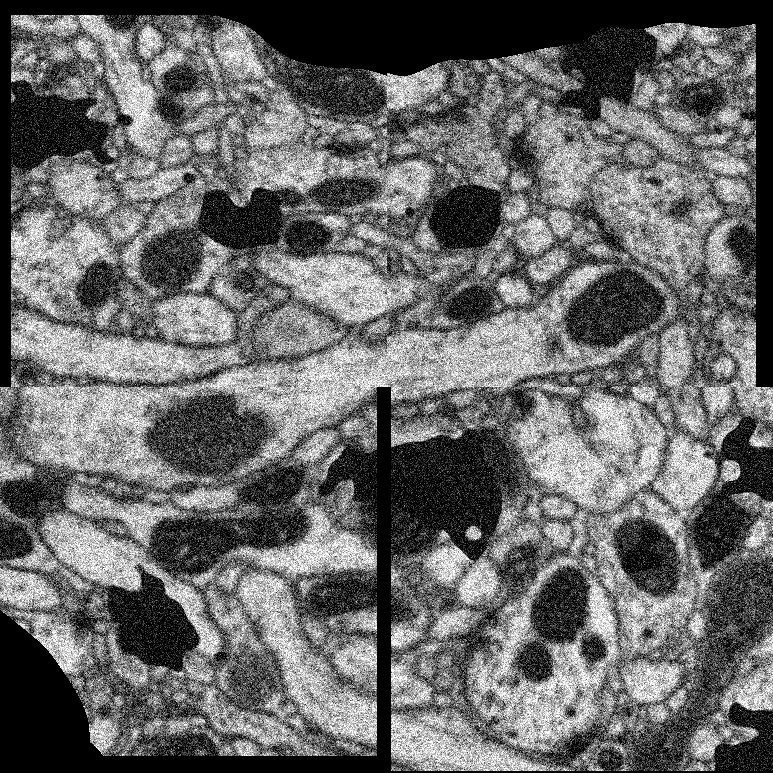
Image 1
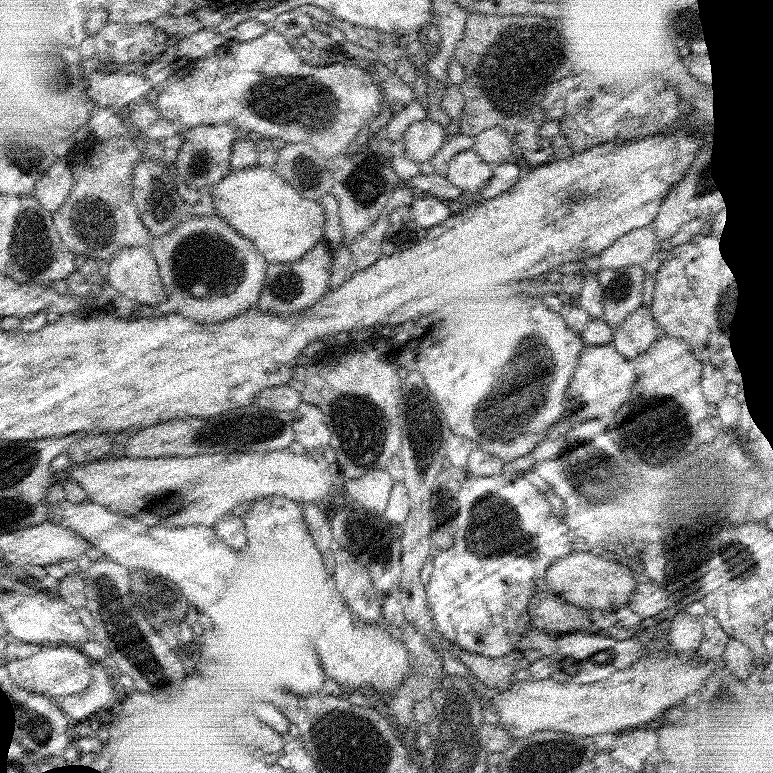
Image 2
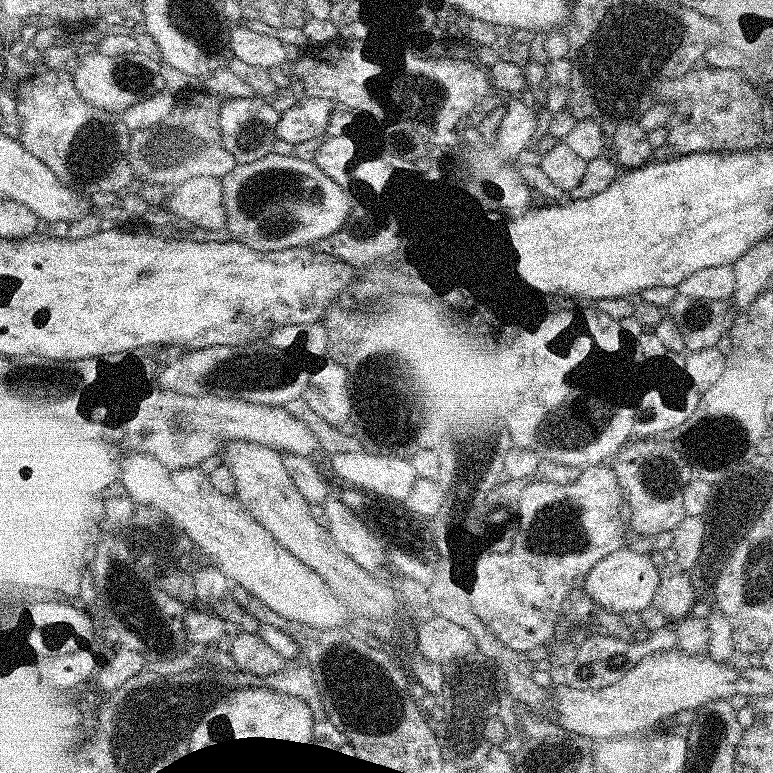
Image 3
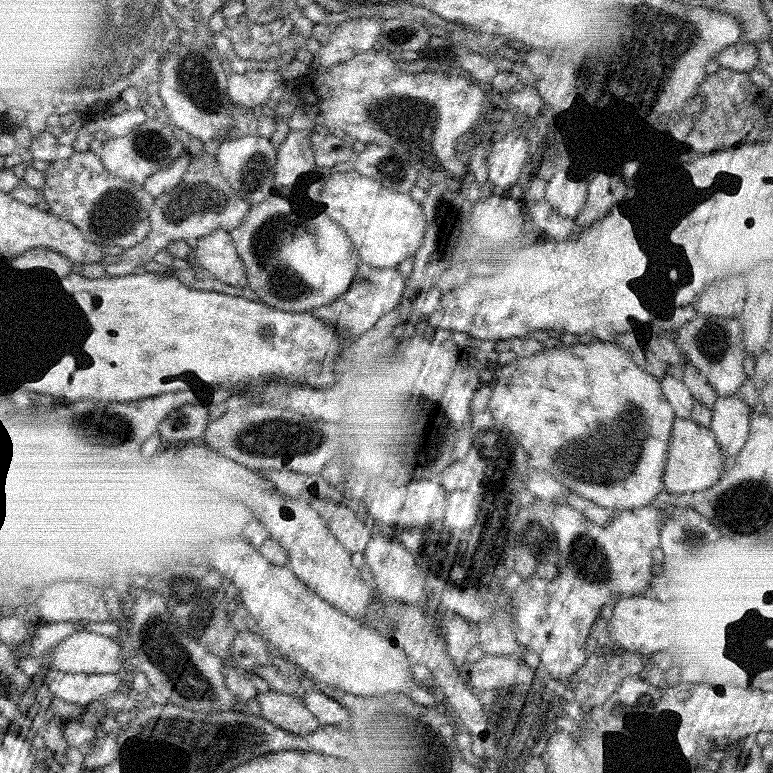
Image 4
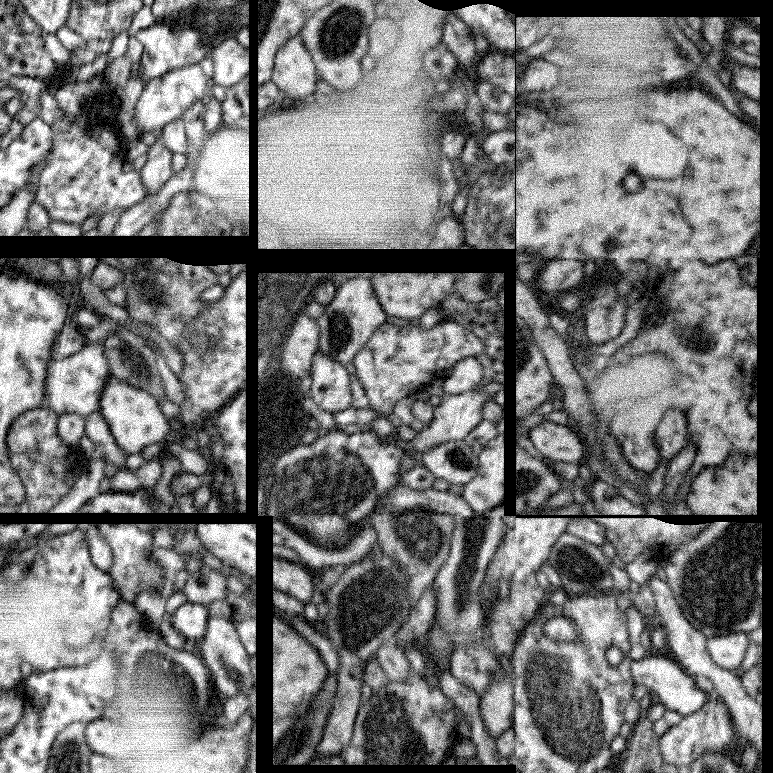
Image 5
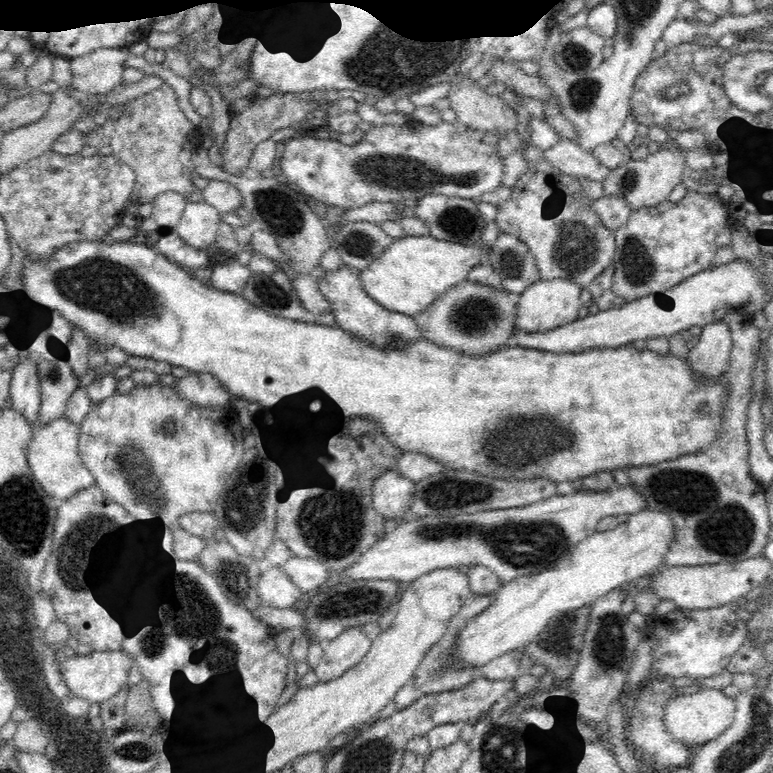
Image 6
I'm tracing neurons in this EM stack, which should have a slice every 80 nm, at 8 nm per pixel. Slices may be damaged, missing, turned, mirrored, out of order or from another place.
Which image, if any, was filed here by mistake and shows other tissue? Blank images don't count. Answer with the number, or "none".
5

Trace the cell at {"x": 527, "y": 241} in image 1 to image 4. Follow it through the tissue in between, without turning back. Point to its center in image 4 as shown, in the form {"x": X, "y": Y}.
{"x": 564, "y": 194}

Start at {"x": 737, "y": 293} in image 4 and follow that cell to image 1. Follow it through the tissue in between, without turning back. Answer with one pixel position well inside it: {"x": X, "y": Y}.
{"x": 677, "y": 361}

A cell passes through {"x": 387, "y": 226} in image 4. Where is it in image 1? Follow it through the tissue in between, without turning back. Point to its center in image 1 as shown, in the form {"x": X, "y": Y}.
{"x": 346, "y": 283}

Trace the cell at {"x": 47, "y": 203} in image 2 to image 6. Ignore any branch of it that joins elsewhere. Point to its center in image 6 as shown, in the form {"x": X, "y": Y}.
{"x": 613, "y": 213}

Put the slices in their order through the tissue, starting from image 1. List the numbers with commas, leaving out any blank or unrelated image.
1, 6, 2, 3, 4

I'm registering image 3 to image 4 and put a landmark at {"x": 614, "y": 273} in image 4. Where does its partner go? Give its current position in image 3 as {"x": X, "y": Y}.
{"x": 613, "y": 249}

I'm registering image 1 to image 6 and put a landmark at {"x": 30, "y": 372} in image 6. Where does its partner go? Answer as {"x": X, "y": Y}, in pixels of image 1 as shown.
{"x": 714, "y": 387}

